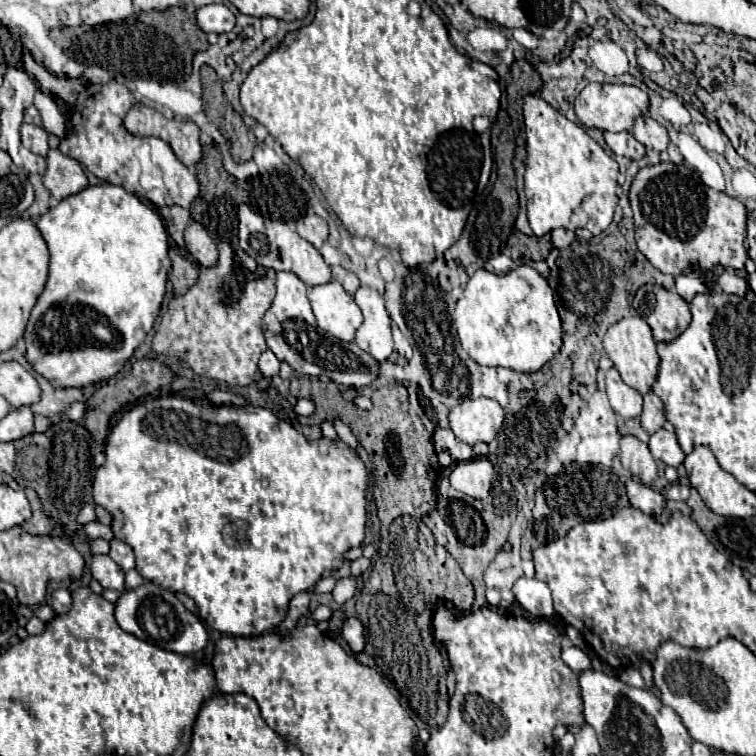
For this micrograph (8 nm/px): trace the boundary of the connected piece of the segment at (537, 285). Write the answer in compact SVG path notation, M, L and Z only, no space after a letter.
M519 266L505 276L477 270L451 314L463 350L481 366L503 366L515 372L537 372L561 348L561 318L547 280L531 266Z

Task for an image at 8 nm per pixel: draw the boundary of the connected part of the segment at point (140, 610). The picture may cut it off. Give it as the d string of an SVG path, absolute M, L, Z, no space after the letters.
M149 580L135 590L121 592L121 598L115 602L115 620L125 632L137 636L139 640L177 654L189 656L201 652L207 644L207 630L201 620L193 616L171 590Z

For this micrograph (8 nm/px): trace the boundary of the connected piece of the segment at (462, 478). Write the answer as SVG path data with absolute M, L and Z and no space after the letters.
M479 456L473 460L465 460L465 462L457 462L455 468L451 470L451 486L471 498L485 498L489 496L491 490L491 482L493 482L495 470L493 464Z

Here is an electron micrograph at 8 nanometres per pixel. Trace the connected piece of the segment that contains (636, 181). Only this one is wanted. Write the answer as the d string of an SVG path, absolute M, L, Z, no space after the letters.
M667 162L641 168L633 178L629 200L635 214L633 218L635 218L637 248L657 270L677 276L687 272L691 266L699 266L699 270L705 272L711 272L715 264L727 268L745 268L747 250L743 242L747 236L747 208L743 206L741 200L705 186L693 172L685 170L683 166Z

